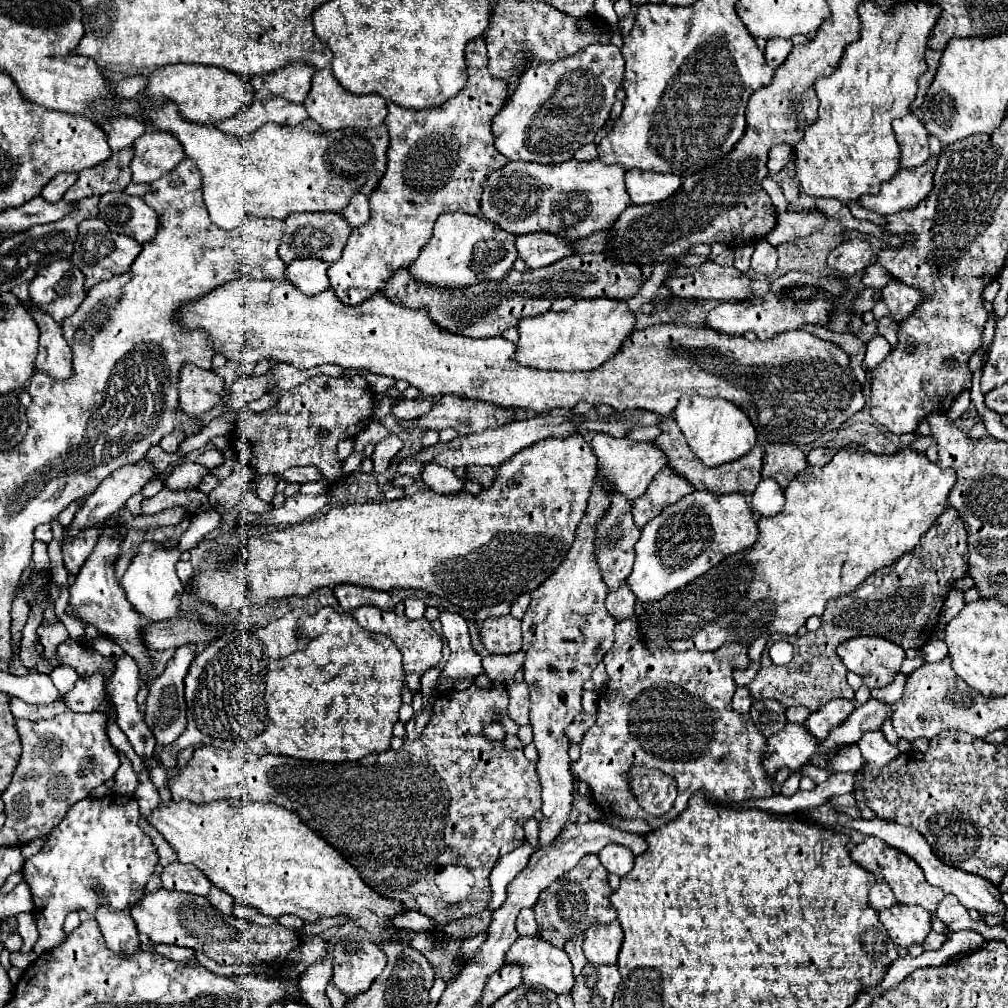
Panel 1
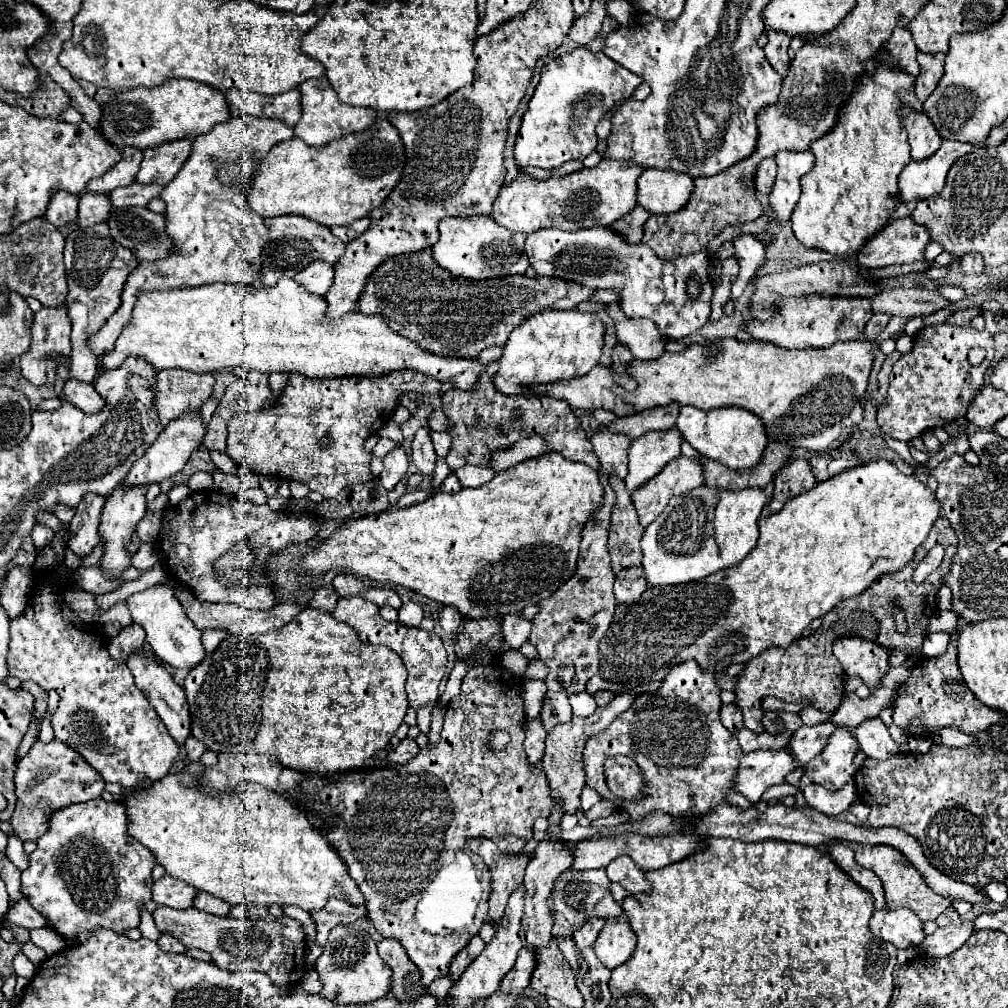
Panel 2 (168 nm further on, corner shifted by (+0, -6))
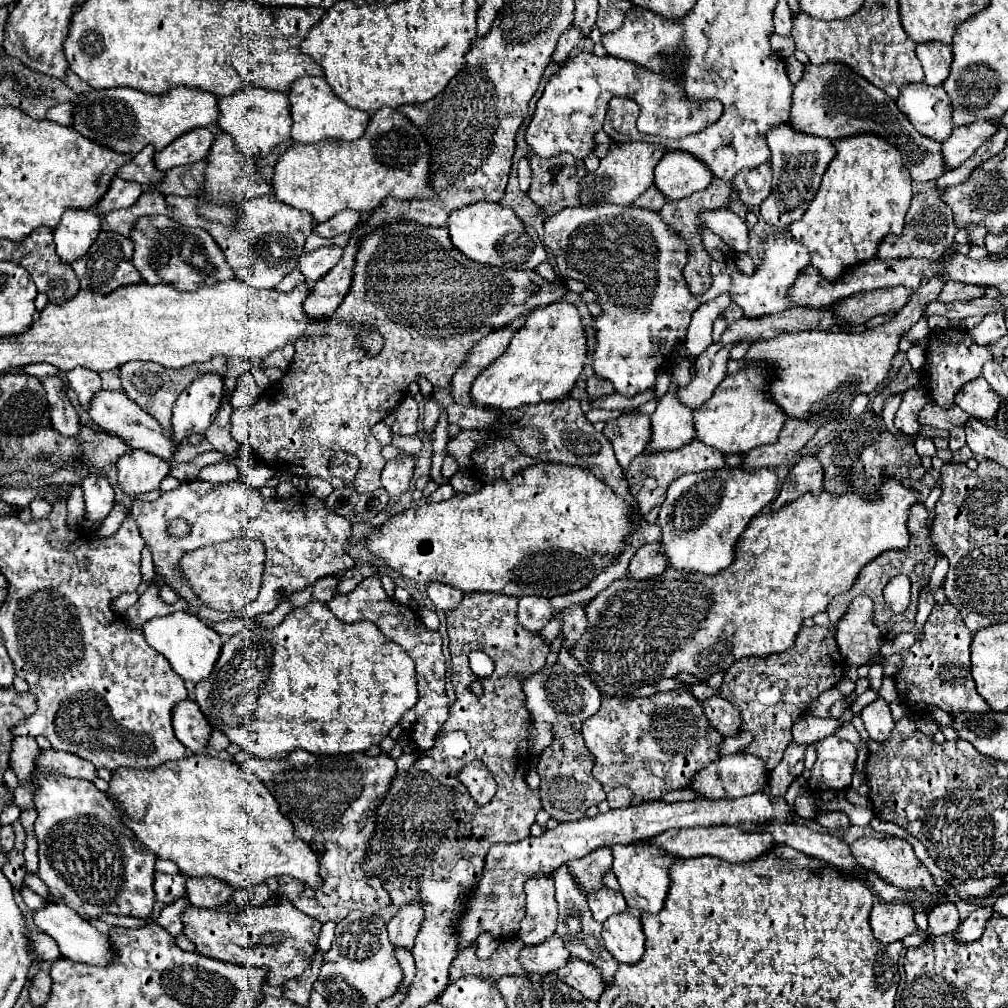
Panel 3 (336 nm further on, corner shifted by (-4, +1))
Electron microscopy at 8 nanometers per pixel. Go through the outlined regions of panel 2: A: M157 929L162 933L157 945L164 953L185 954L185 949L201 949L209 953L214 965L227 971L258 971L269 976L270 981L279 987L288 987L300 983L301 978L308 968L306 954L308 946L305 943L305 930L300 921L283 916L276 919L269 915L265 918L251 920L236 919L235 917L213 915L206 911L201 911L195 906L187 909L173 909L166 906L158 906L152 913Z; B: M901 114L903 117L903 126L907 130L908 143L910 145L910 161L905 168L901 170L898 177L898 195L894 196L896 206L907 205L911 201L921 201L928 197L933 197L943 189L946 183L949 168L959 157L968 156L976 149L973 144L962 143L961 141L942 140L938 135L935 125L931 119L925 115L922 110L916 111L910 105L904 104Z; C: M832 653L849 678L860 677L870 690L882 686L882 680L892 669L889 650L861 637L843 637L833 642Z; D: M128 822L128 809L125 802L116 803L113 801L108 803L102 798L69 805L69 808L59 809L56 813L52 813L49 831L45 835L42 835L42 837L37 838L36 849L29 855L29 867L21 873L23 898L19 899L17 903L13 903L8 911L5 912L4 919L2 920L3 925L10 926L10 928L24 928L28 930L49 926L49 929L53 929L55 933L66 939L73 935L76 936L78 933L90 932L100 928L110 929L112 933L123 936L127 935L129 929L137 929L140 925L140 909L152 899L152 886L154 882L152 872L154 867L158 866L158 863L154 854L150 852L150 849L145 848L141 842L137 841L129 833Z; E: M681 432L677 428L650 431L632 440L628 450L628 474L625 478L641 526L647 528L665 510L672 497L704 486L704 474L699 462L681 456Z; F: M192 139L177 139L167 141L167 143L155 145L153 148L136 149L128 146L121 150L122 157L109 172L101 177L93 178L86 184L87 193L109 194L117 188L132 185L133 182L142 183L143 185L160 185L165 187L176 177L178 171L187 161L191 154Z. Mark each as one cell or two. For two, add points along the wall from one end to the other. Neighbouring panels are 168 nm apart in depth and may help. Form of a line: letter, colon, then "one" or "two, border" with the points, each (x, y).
A: two, border (162, 934), (167, 933), (174, 936), (185, 948)
B: two, border (942, 140), (941, 144), (929, 156), (912, 161)
C: one
D: two, border (23, 895), (36, 910), (48, 925)
E: two, border (680, 456), (671, 460), (647, 482), (630, 492)
F: two, border (142, 150), (142, 159), (135, 176), (136, 181)

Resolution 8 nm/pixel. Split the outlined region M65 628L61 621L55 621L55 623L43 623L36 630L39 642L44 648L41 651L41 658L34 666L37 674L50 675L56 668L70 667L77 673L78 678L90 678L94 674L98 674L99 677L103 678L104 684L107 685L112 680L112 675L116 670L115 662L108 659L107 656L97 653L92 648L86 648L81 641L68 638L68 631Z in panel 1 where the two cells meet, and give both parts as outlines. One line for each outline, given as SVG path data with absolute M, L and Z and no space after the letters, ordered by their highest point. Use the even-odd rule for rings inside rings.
M61 621L55 623L43 623L36 630L39 642L44 648L44 656L47 661L56 659L57 646L68 639L68 631Z
M70 638L57 646L55 660L47 661L44 650L41 651L40 657L37 665L34 666L37 674L50 675L56 668L70 667L77 673L78 678L90 678L94 674L98 674L107 685L116 670L115 662L112 659L97 653L92 648L86 648L81 641Z

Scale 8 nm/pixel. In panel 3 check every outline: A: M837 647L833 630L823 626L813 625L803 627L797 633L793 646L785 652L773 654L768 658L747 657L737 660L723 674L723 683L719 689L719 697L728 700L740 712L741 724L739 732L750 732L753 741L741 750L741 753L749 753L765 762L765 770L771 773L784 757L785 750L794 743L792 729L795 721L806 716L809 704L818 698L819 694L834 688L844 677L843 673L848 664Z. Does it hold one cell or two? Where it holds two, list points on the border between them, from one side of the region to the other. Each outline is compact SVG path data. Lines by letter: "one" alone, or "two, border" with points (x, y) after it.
A: one

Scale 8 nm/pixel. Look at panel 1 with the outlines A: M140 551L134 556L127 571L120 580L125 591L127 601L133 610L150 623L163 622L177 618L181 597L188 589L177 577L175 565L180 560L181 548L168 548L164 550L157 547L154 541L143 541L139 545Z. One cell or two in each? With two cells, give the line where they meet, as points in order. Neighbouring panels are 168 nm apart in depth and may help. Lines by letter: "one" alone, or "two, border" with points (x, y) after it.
A: one

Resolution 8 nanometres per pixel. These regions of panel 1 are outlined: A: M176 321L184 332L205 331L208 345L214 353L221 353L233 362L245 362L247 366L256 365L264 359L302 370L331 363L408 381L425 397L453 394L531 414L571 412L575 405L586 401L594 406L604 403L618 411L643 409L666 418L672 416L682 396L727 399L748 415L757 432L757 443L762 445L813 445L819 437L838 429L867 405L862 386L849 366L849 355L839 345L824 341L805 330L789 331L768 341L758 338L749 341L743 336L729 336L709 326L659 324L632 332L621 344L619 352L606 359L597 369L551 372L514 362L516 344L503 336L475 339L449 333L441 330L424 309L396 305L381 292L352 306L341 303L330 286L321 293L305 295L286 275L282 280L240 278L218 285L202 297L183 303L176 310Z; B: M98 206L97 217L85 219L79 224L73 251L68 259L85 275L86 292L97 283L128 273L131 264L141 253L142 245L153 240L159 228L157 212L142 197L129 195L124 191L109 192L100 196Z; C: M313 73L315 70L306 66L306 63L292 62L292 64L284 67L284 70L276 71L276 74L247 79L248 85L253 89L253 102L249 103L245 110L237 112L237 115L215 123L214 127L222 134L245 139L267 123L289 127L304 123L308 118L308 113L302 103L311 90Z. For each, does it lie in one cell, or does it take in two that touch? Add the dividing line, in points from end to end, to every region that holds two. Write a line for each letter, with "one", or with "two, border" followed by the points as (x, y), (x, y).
A: one
B: two, border (97, 216), (111, 231), (129, 236), (141, 246)
C: two, border (254, 100), (282, 97), (289, 102), (301, 105)

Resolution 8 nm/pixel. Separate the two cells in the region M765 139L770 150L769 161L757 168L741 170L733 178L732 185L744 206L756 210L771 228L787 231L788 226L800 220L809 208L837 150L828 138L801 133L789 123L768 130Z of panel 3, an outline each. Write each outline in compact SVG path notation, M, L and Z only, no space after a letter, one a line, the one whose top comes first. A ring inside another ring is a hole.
M783 123L765 135L770 150L769 164L772 171L769 196L758 206L759 216L771 226L787 231L788 226L800 220L813 201L827 171L829 163L835 159L837 150L833 141L811 134L801 133Z
M769 161L760 164L757 168L743 169L733 178L732 185L735 195L744 206L750 210L766 200L771 191L772 171Z

